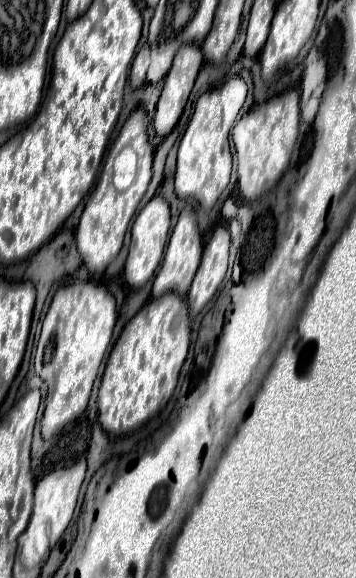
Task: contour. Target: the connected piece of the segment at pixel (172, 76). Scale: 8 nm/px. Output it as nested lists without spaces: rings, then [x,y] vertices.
[[[184,44],[176,52],[176,58],[172,62],[172,70],[168,70],[164,88],[160,94],[160,100],[156,104],[156,116],[154,116],[154,130],[158,136],[168,136],[172,128],[176,126],[186,100],[190,96],[190,90],[194,86],[194,80],[198,76],[198,70],[202,66],[202,54],[200,46],[196,44]]]

